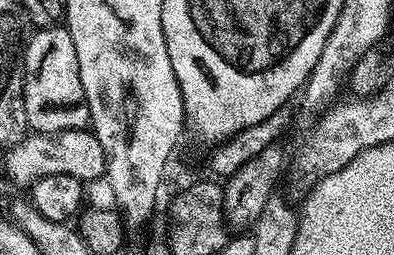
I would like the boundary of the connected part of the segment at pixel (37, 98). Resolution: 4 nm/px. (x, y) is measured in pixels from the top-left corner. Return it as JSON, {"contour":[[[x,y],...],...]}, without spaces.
{"contour":[[[40,26],[29,35],[28,44],[24,48],[24,101],[30,114],[44,112],[47,108],[72,108],[75,104],[84,104],[78,50],[74,50],[74,38],[70,38],[67,27]]]}

